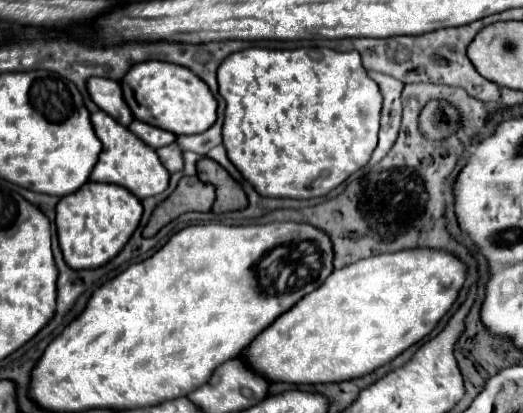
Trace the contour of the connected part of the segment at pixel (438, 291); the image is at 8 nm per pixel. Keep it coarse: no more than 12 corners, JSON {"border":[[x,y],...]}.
{"border":[[424,246],[334,270],[242,356],[364,376],[428,336],[468,266]]}

